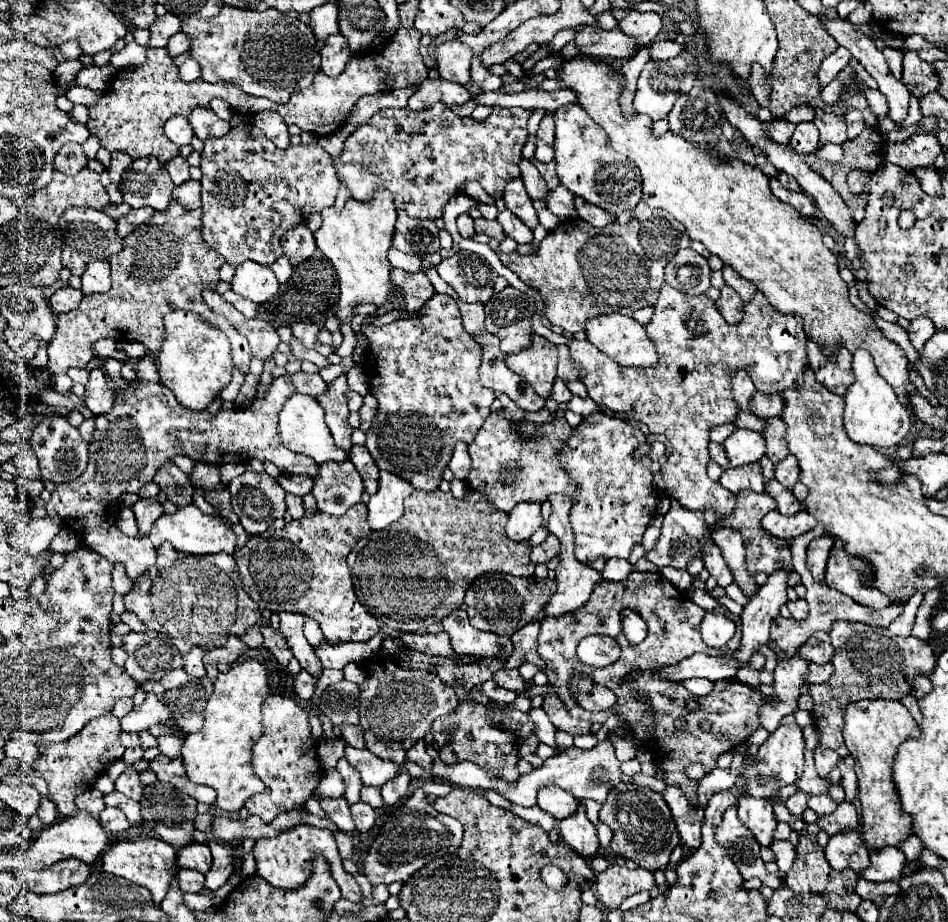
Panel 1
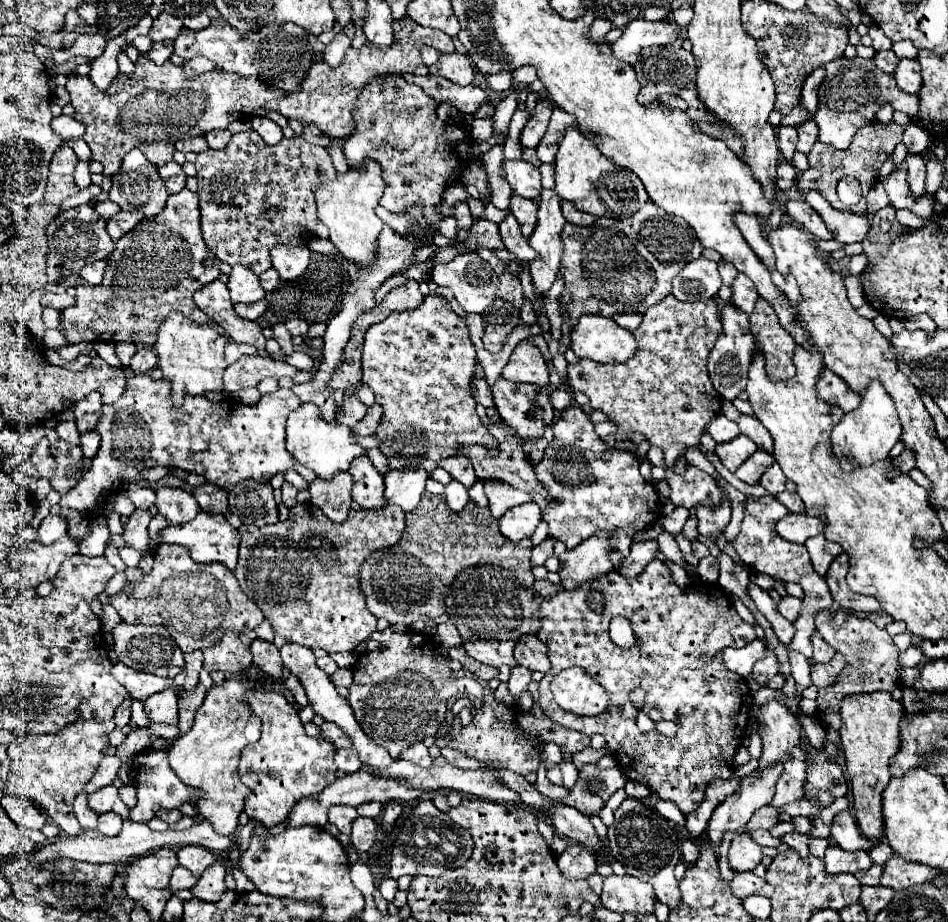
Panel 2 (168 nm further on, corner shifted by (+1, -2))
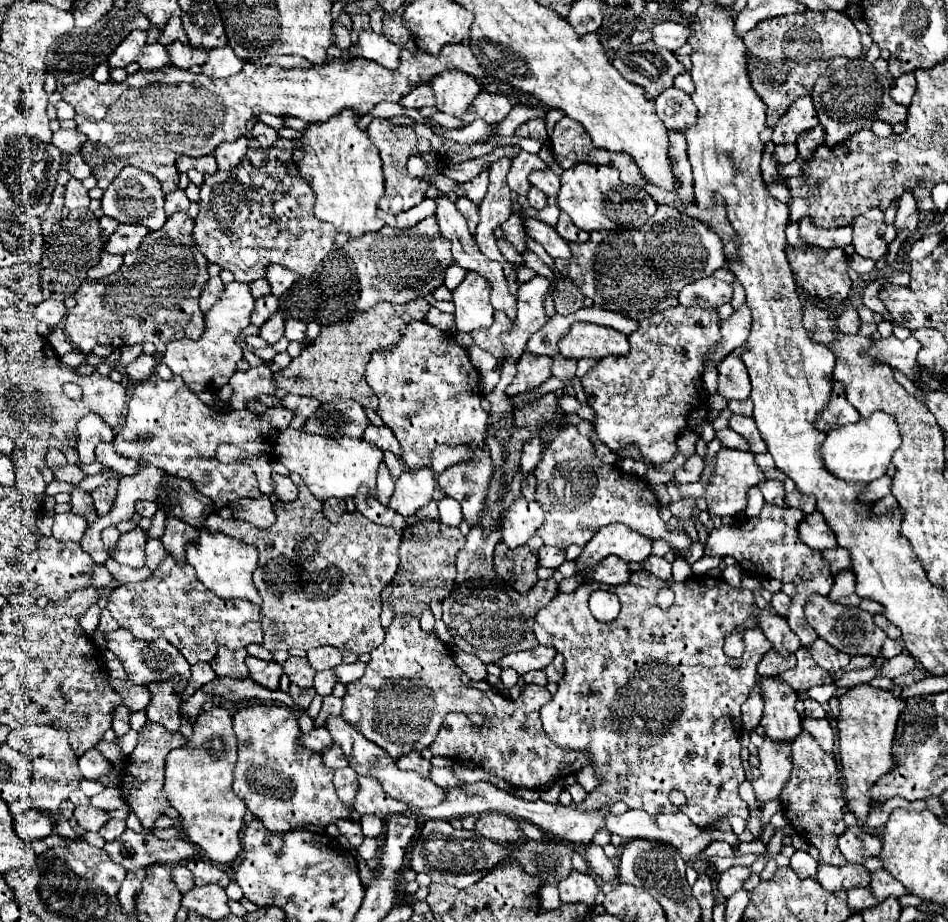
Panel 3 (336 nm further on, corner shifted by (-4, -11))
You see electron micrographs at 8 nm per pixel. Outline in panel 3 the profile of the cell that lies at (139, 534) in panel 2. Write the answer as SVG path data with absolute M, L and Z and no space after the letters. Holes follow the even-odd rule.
M136 527L130 533L122 535L118 541L118 553L114 559L128 567L144 567L146 565L146 531Z

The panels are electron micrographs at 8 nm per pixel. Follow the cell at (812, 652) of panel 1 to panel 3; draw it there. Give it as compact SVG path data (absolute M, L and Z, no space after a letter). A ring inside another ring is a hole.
M816 639L810 649L812 649L814 661L822 669L826 669L828 673L836 673L836 671L844 669L848 665L848 661L850 661L850 655L846 655L846 653L842 653L838 649L832 649L824 639Z

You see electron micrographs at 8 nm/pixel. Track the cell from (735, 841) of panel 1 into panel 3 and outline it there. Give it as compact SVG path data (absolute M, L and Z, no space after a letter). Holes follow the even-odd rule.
M766 739L758 749L758 757L760 775L752 779L752 787L756 801L762 807L768 801L780 799L780 791L786 787L792 773L792 753L790 745L776 745Z

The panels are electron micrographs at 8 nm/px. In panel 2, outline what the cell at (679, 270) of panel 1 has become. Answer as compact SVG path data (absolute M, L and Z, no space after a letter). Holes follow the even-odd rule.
M697 258L689 262L673 278L673 296L681 302L701 302L713 298L721 288L721 276L717 272L717 262L707 258Z

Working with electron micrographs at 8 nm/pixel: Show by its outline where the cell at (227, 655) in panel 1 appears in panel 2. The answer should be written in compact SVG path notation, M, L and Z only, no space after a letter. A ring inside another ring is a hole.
M225 632L219 644L203 650L203 656L205 656L203 668L207 672L213 672L213 670L239 672L247 668L253 660L249 648L239 640L235 632Z

